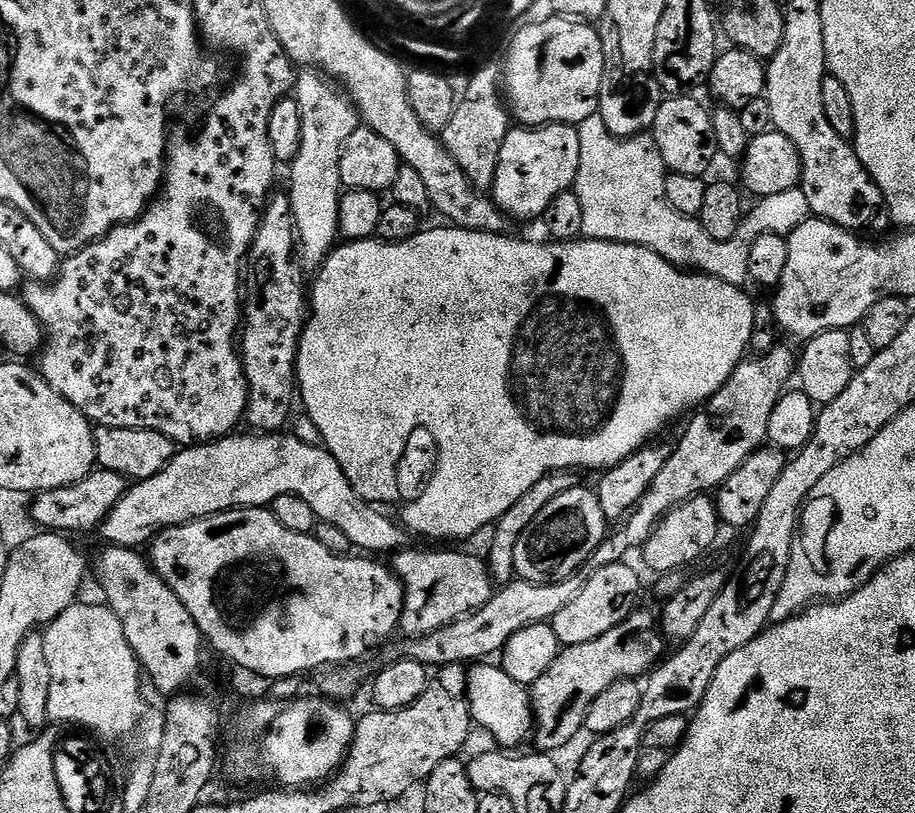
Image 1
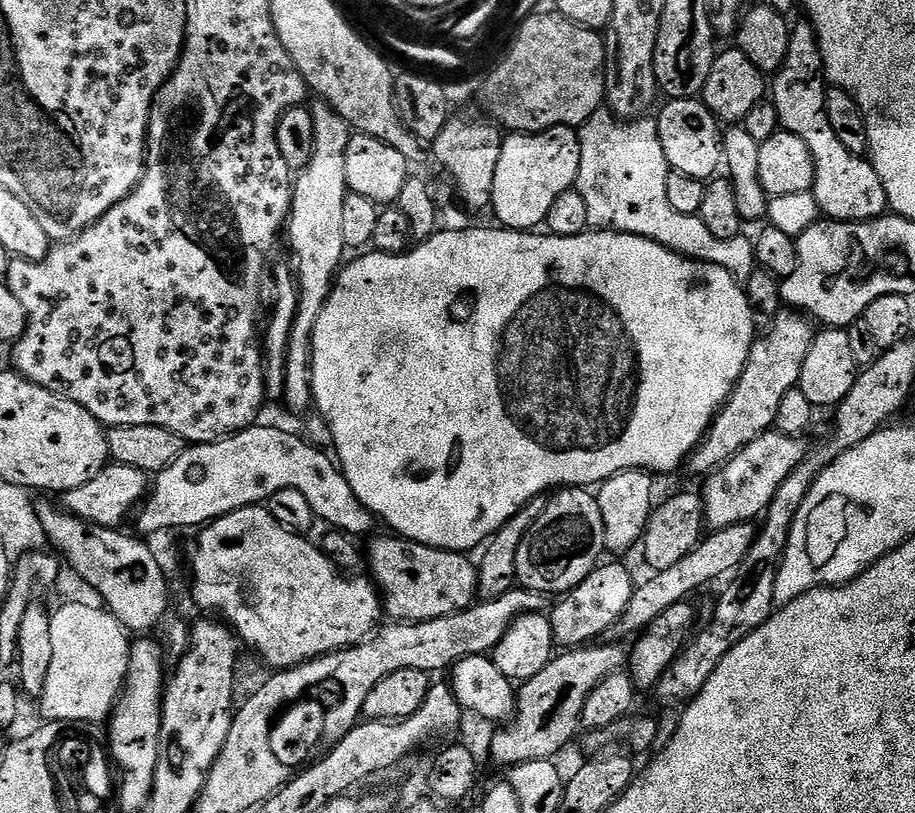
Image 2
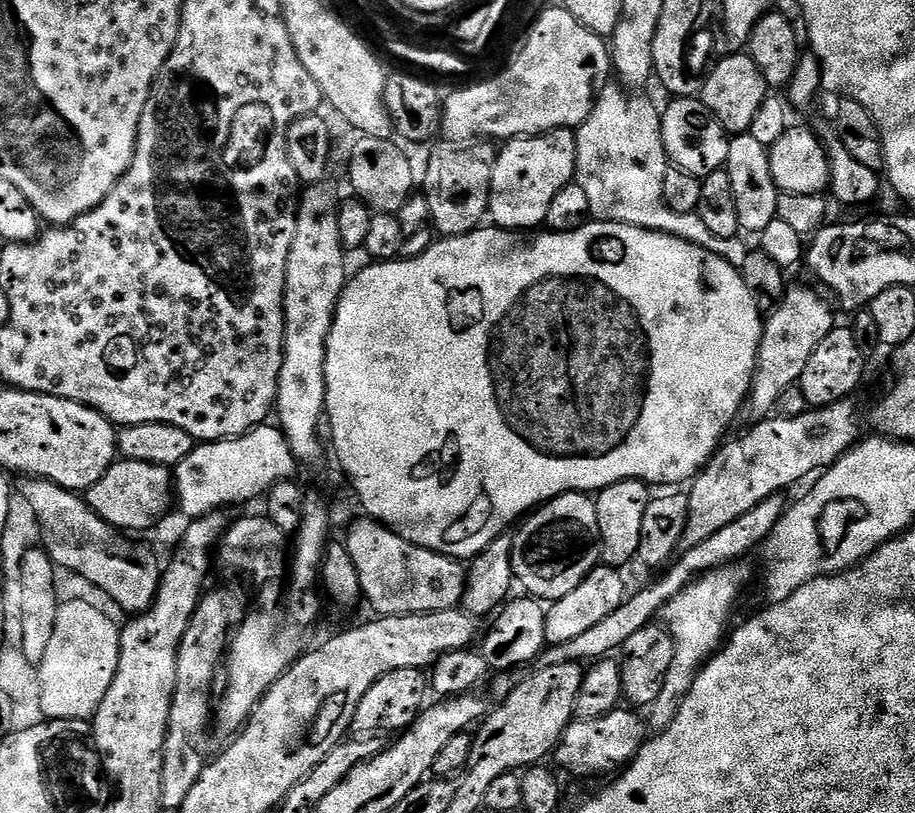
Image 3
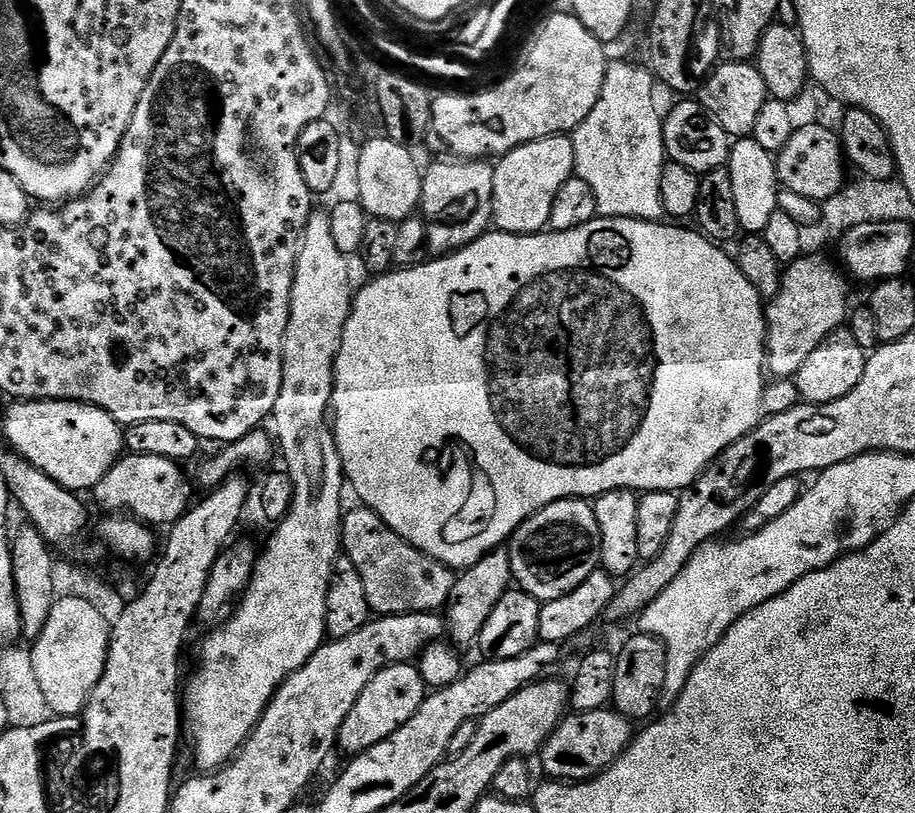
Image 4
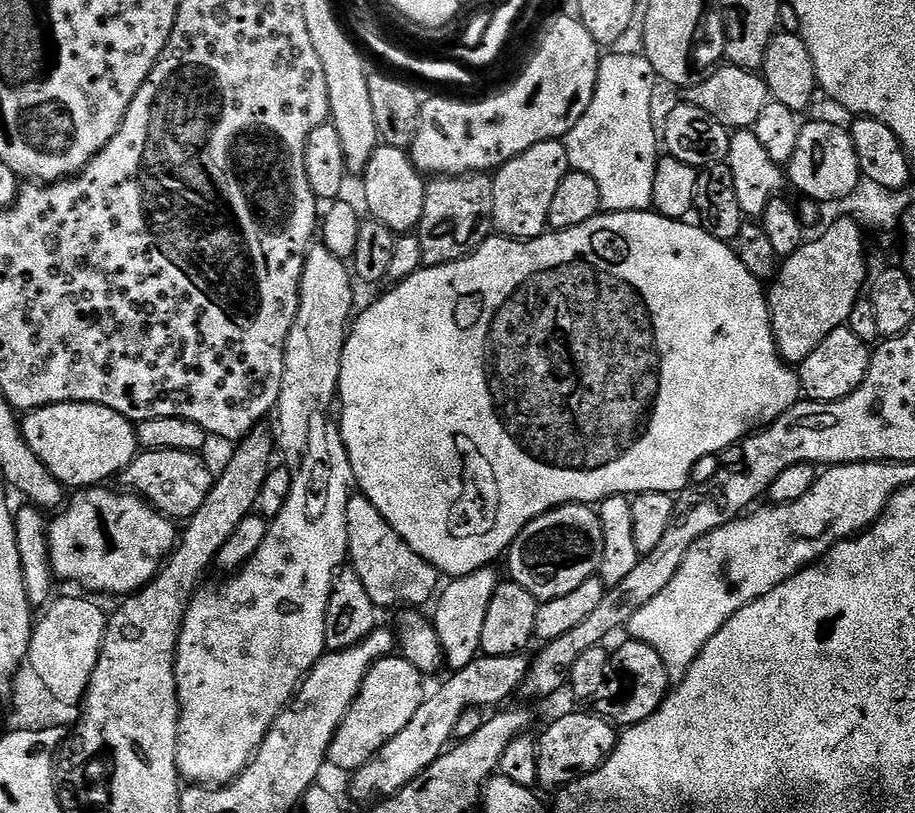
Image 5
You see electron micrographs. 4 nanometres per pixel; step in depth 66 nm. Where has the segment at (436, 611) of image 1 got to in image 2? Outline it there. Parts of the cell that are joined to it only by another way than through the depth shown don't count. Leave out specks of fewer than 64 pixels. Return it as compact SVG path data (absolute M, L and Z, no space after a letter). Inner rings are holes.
M387 534L388 536L373 535L366 544L366 568L370 573L381 597L383 609L388 612L393 621L417 624L434 618L446 618L455 612L464 612L472 607L478 596L480 583L476 573L477 565L468 561L469 557L463 552L447 552L444 548L431 548L413 540L405 540L403 536Z

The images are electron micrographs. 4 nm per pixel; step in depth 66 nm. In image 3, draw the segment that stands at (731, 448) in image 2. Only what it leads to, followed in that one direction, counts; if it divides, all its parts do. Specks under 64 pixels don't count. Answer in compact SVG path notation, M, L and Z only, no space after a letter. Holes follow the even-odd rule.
M789 287L784 296L775 302L771 309L773 312L769 316L767 313L764 320L764 333L760 339L760 349L756 359L756 372L752 376L752 389L748 391L746 401L746 412L748 408L749 414L753 416L751 418L753 421L759 422L769 419L777 411L776 403L782 392L787 388L795 388L799 385L802 370L806 370L806 362L810 362L810 354L814 354L814 350L818 350L818 342L822 342L822 338L826 338L826 334L832 332L834 327L832 308L815 292L817 289L812 288Z

